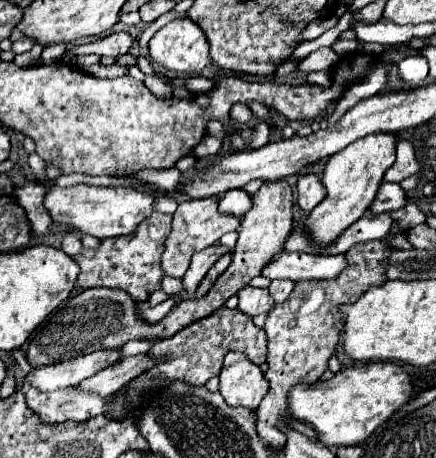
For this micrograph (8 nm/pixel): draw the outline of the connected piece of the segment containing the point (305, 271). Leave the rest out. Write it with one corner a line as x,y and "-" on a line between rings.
282,251
272,257
262,269
262,277
274,281
274,279
334,279
344,269
346,259
344,255
310,255
310,253
288,253

